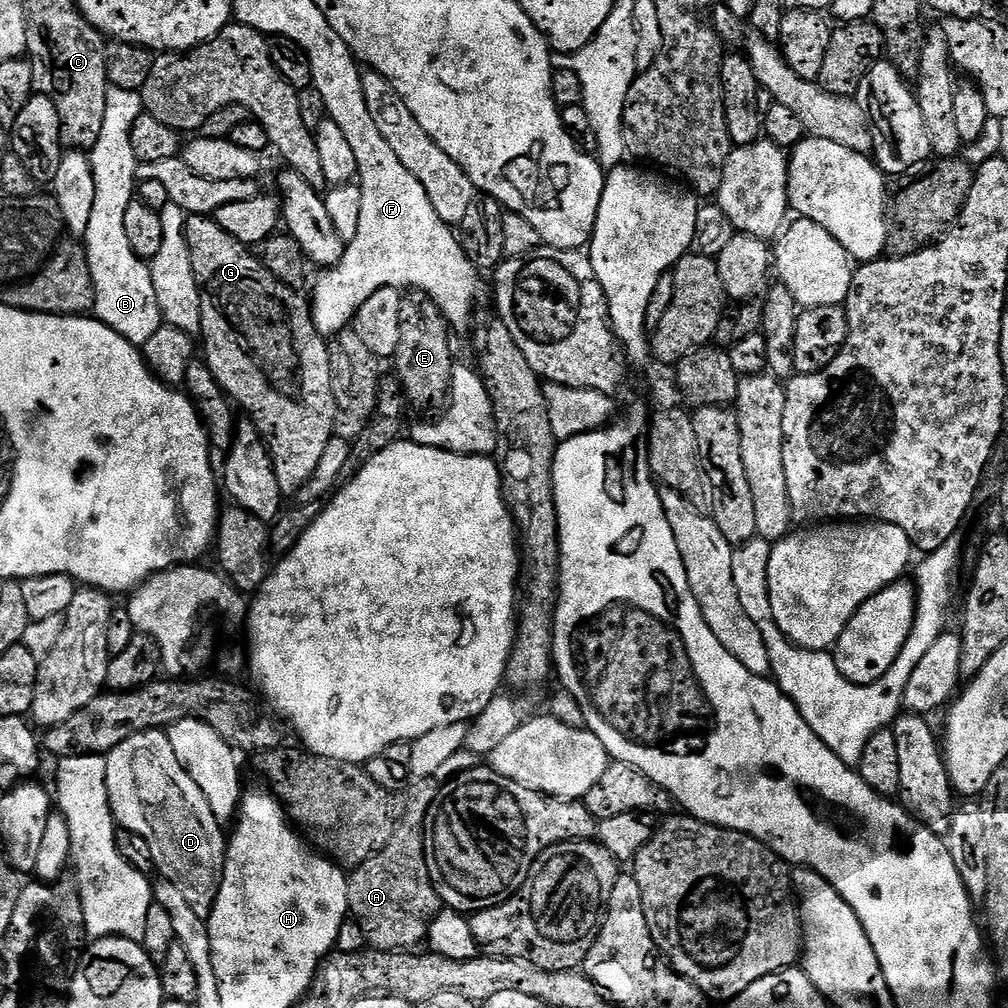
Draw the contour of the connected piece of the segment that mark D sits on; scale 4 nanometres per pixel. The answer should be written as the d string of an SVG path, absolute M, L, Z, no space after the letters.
M157 730L134 734L134 738L126 738L126 742L122 742L113 752L109 752L106 759L108 761L106 766L108 804L112 807L112 817L115 818L117 825L125 832L133 832L142 838L146 838L146 843L150 846L150 854L156 863L156 872L163 879L172 880L174 886L178 886L178 890L182 890L182 895L186 897L186 902L190 902L190 906L194 906L194 914L205 918L208 917L212 912L214 902L218 898L218 890L224 877L224 863L228 857L228 840L226 839L225 829L218 822L218 818L214 818L214 810L210 810L210 802L206 802L206 794L202 794L202 790L198 790L198 782L194 782L194 778L190 778L188 769L182 766L182 762L178 762L178 754L174 754L174 746L170 746L167 731Z

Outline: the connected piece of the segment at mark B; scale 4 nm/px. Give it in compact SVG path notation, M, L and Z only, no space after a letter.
M109 87L106 94L106 118L102 118L102 134L98 142L90 150L92 169L94 170L94 210L90 213L90 226L86 226L86 234L82 237L85 252L88 253L88 265L96 291L94 305L95 319L101 320L110 330L117 332L126 342L143 346L164 323L164 316L158 306L158 298L154 294L151 267L130 250L130 238L126 238L126 206L134 199L132 192L138 185L138 161L132 145L134 122L144 111L144 103L139 92Z

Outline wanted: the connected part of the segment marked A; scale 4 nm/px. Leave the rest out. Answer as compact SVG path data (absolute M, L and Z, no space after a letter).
M413 779L406 792L404 813L398 822L398 830L394 830L394 838L386 842L386 846L374 854L357 868L351 869L348 876L348 907L353 920L358 920L366 934L369 945L378 952L415 952L425 947L429 939L431 924L442 911L442 901L432 885L430 870L426 862L426 822L428 811L438 798L442 787L439 779Z

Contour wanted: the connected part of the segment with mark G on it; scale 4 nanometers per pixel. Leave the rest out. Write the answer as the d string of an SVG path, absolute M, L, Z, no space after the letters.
M190 214L185 217L184 233L186 234L187 246L190 249L190 262L194 266L196 281L200 287L200 305L202 314L200 315L199 335L204 336L202 340L202 359L208 363L210 370L218 378L222 390L228 396L228 399L240 404L245 408L247 415L254 422L254 426L259 430L260 435L264 437L266 446L272 455L274 462L274 474L278 474L278 486L285 494L298 494L312 480L314 470L318 470L318 462L322 462L322 454L326 454L326 446L334 438L336 431L336 399L334 398L334 386L332 385L332 371L330 370L330 354L328 353L328 340L318 330L318 326L312 317L311 303L301 293L293 288L287 288L270 270L266 270L263 259L256 256L251 247L238 242L230 237L213 217Z

